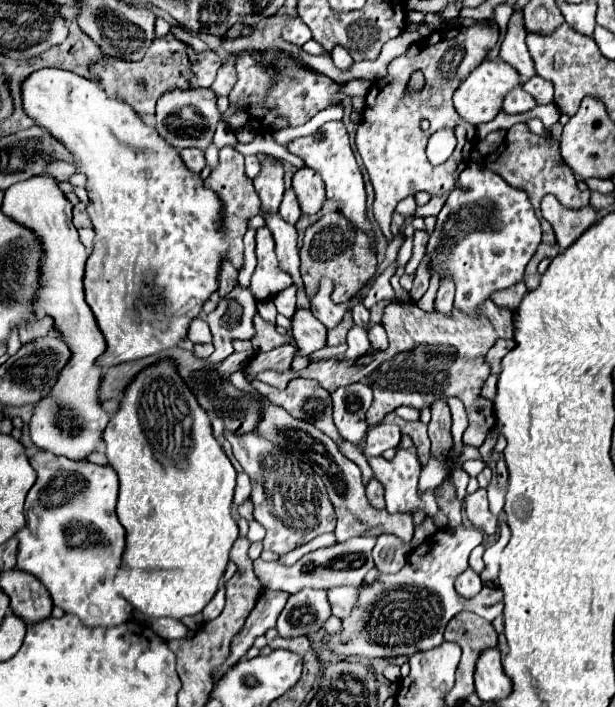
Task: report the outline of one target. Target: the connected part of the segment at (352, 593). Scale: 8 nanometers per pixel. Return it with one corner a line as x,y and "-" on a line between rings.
339,586
339,588
327,590
327,594
329,594
329,602
331,602
331,608
333,608
333,614
345,620
351,614
351,608
355,608
357,588

